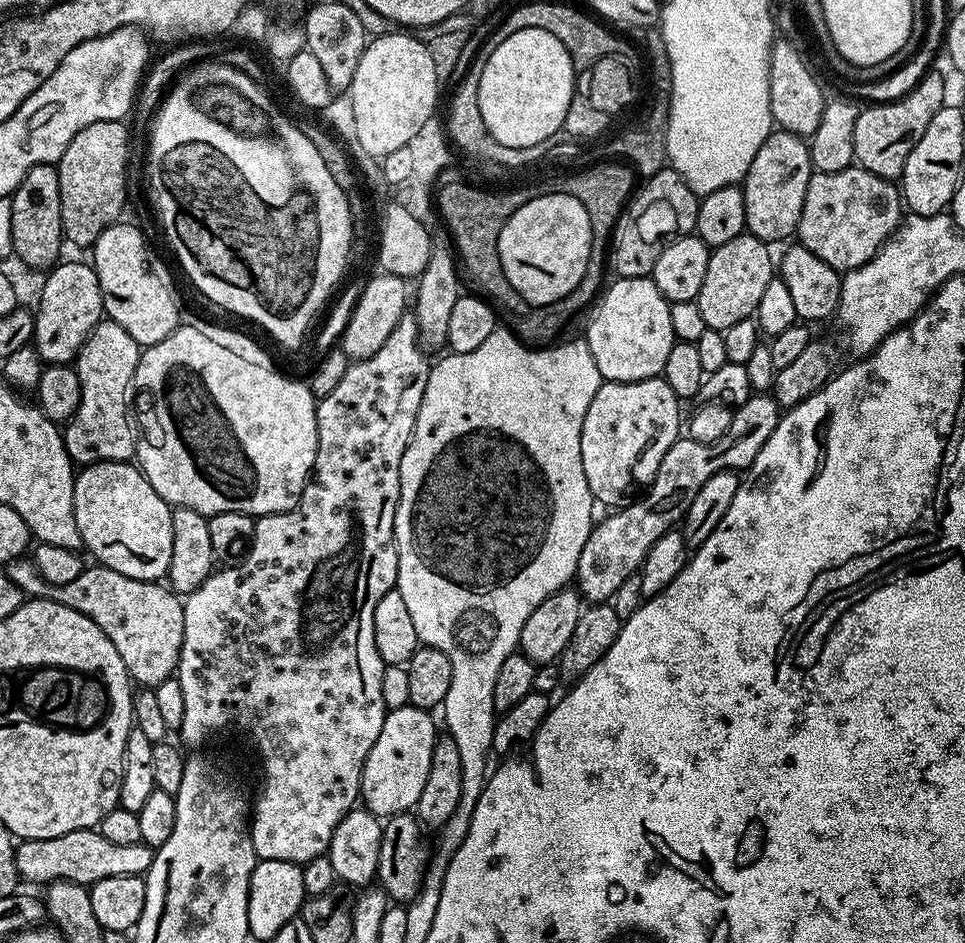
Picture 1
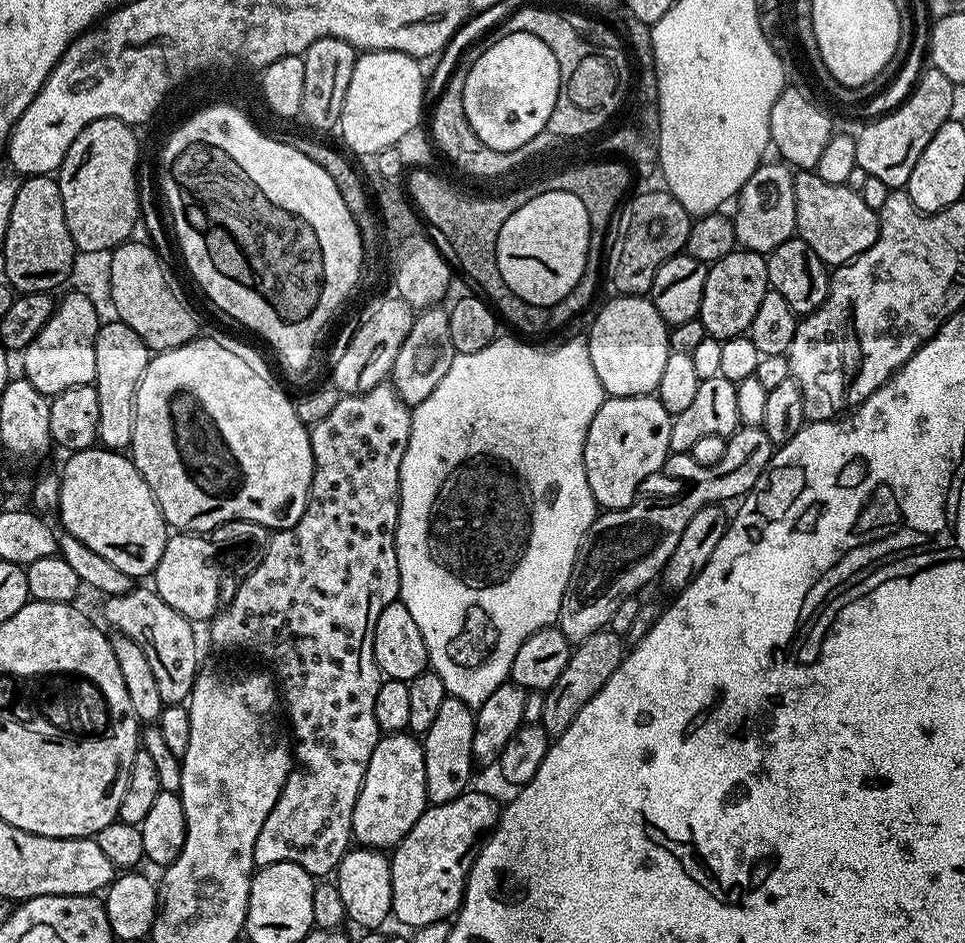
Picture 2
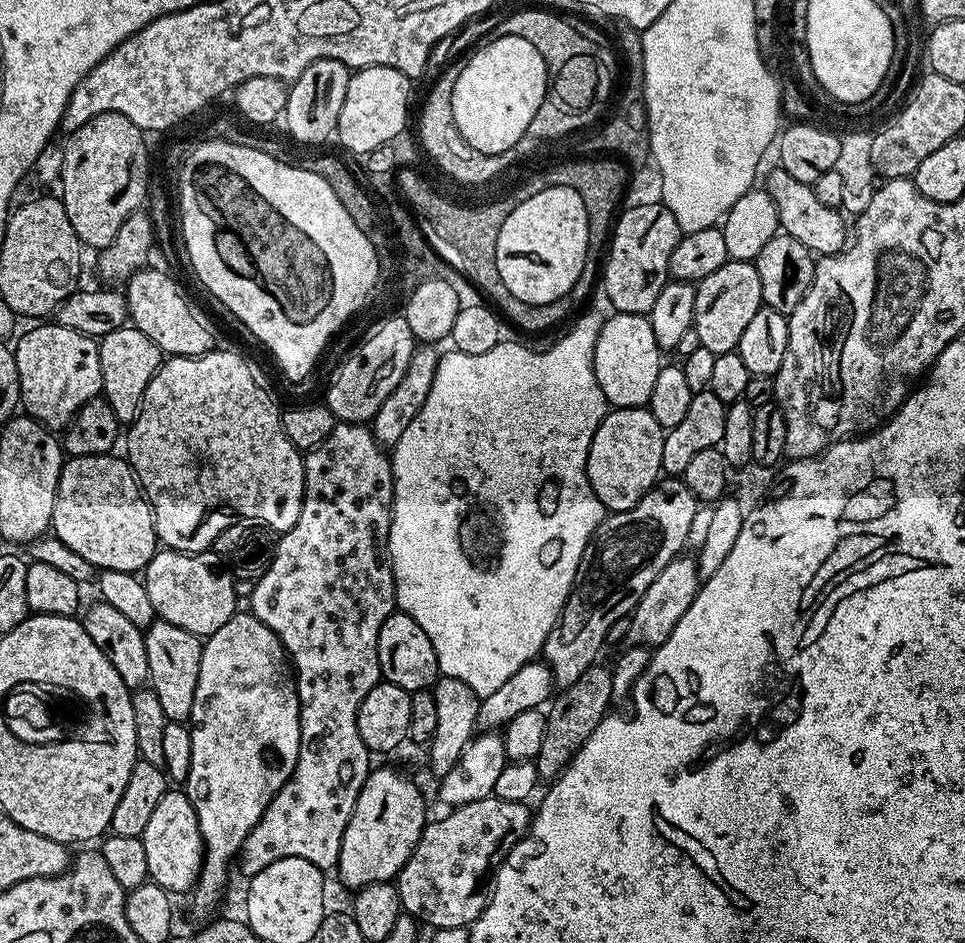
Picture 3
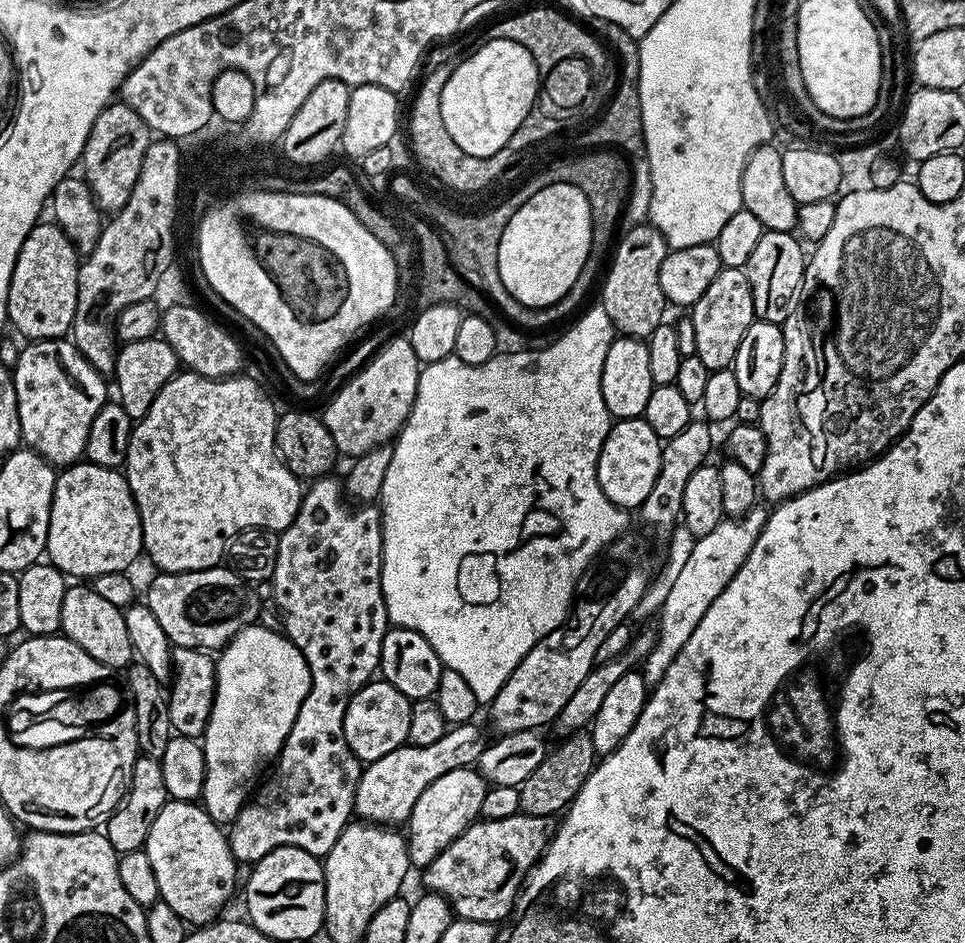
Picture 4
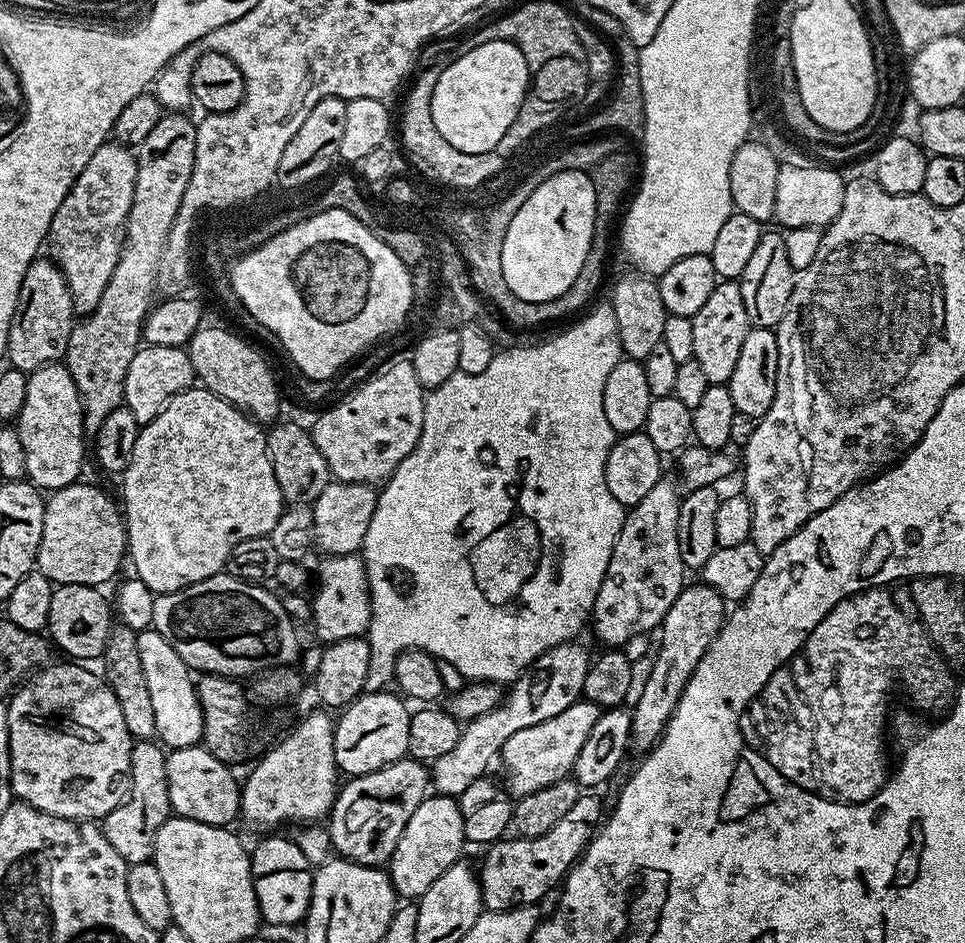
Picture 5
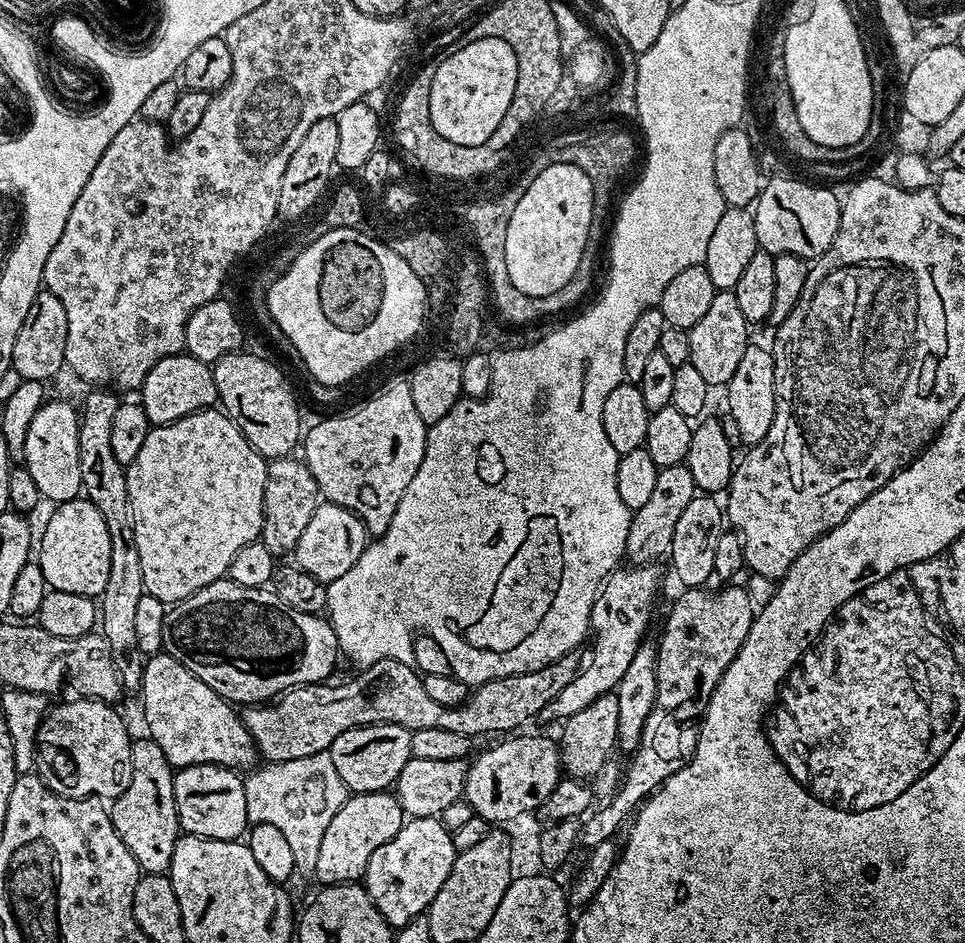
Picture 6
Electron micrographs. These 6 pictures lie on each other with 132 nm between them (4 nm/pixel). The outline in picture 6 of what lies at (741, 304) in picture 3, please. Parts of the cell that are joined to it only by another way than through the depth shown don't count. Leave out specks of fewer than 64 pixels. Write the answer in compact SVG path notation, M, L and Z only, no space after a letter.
M717 291L714 302L706 310L704 317L688 329L690 338L690 358L688 363L693 364L702 378L706 378L709 386L727 386L730 378L734 378L734 370L738 370L738 362L742 362L742 354L750 347L748 340L750 325L746 318L742 318L742 309L738 306L738 298L735 291Z

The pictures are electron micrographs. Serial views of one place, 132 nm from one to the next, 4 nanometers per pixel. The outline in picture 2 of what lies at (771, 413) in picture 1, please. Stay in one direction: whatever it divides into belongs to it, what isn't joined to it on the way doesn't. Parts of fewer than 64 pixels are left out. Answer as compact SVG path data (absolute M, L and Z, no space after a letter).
M741 426L727 437L727 442L726 454L722 454L720 461L708 468L694 462L694 458L690 454L669 455L664 462L662 472L672 480L684 480L684 489L677 496L656 496L653 500L638 498L629 508L617 508L597 515L596 521L592 523L590 530L584 536L584 545L576 555L572 577L562 594L558 627L560 633L568 641L579 642L590 638L590 634L605 631L609 627L612 617L617 613L618 606L622 605L626 599L642 593L640 591L655 576L657 579L663 573L670 554L674 554L674 546L678 546L678 538L682 538L682 530L686 530L690 518L694 518L694 514L698 514L698 510L702 510L702 506L725 502L724 500L734 499L733 501L735 501L737 498L749 495L755 489L760 475L768 468L774 451L770 438L765 434L763 427Z

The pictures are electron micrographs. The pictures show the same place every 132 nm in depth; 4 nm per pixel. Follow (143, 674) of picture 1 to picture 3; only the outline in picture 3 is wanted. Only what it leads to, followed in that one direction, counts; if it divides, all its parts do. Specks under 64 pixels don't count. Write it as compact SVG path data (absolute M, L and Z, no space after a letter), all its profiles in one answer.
M157 618L144 632L144 645L150 687L158 694L158 703L162 705L166 718L170 722L187 721L194 706L194 690L198 690L198 670L202 666L204 649L201 637Z

